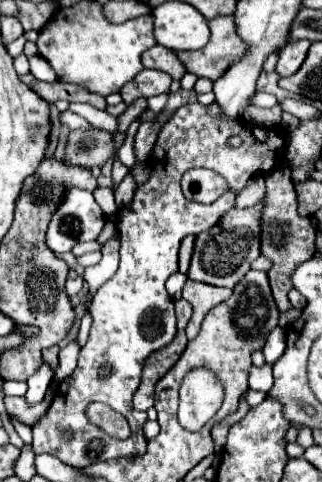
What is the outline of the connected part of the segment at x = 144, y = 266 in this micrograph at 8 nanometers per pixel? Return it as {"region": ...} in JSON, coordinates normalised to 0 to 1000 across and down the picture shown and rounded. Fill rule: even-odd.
{"region":[[[609,212],[609,216],[578,216],[578,220],[553,224],[540,245],[516,257],[516,266],[503,266],[503,274],[478,299],[472,324],[466,324],[466,332],[472,332],[466,336],[466,349],[472,349],[466,369],[422,390],[410,423],[391,432],[373,432],[373,440],[360,448],[360,473],[366,473],[366,494],[373,494],[373,552],[366,552],[360,568],[304,598],[304,606],[292,610],[286,627],[273,635],[273,647],[286,656],[286,680],[280,680],[280,701],[273,701],[267,718],[248,726],[242,759],[199,793],[180,797],[155,855],[99,888],[106,942],[161,942],[217,967],[280,967],[292,959],[323,959],[323,954],[348,954],[348,950],[435,946],[453,934],[453,909],[441,896],[441,884],[453,876],[453,855],[416,851],[410,822],[429,805],[429,776],[441,776],[447,747],[472,730],[528,714],[547,697],[540,622],[522,614],[509,589],[516,589],[522,573],[553,564],[559,502],[584,485],[621,485],[621,481],[652,477],[665,465],[677,465],[677,456],[714,432],[727,432],[727,398],[739,390],[758,390],[776,369],[807,365],[807,361],[832,361],[839,353],[851,353],[857,344],[876,340],[876,324],[882,324],[882,307],[888,307],[888,278],[894,278],[888,261],[839,261],[839,266],[795,261],[795,257],[783,266],[776,261],[783,257],[758,253],[752,245],[702,245],[671,212],[652,220],[627,220]],[[727,278],[758,286],[758,299],[733,311],[702,299],[702,290]],[[590,349],[696,353],[696,369],[714,382],[714,398],[689,402],[677,411],[677,419],[665,419],[665,423],[584,419],[559,394],[559,369]],[[280,834],[317,834],[317,838],[335,838],[348,851],[373,855],[404,880],[404,892],[410,892],[404,909],[366,913],[366,909],[348,909],[329,896],[317,896],[304,884],[292,884],[267,867],[267,842]],[[193,896],[217,896],[224,905],[199,909],[199,905],[186,905]]]}

